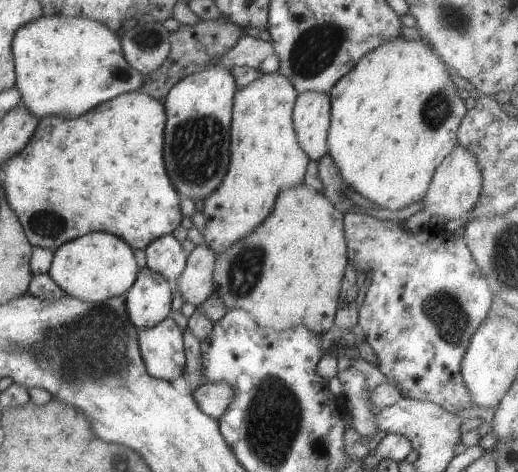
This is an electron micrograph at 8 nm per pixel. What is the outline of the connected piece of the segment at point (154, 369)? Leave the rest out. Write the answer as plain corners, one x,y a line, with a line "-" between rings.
165,317
157,325
137,333
141,360
147,375
171,382
184,373
185,357
182,331
173,319

